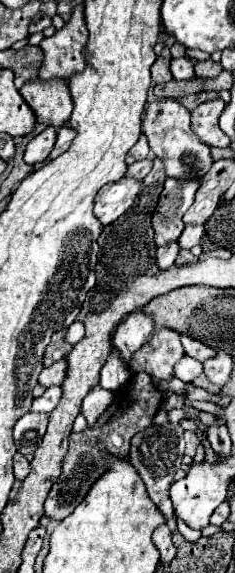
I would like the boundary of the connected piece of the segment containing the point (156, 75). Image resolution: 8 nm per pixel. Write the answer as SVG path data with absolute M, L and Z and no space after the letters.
M165 45L163 53L157 57L157 61L153 63L151 67L151 77L153 77L153 83L167 83L171 81L171 71L169 71L169 61L171 61L171 53L169 53L169 47Z

